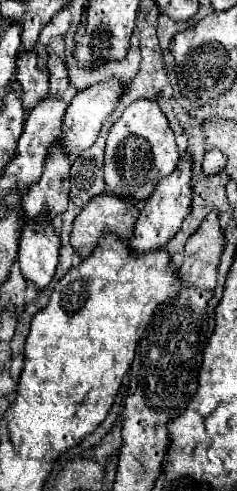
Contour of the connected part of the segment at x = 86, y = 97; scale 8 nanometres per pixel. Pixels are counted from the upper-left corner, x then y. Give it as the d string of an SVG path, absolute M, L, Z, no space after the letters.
M110 77L106 81L100 81L100 83L84 89L84 91L80 91L70 101L70 107L66 111L66 121L62 125L62 139L60 141L66 141L66 145L70 145L70 149L74 149L74 153L80 153L86 147L90 147L96 141L104 119L110 117L110 113L118 107L122 93L124 93L124 83L116 77Z

